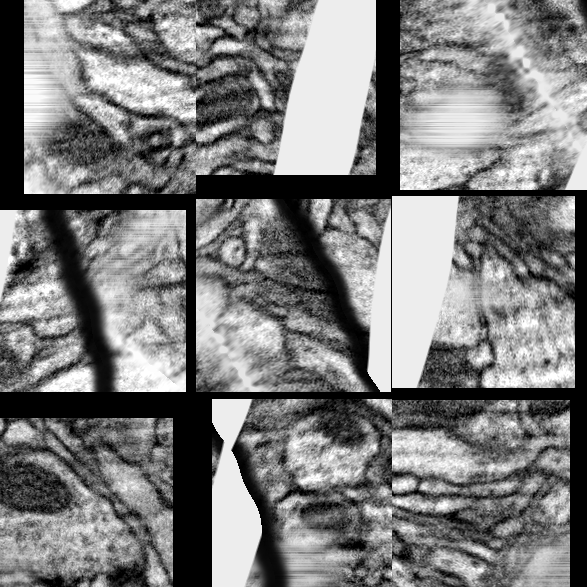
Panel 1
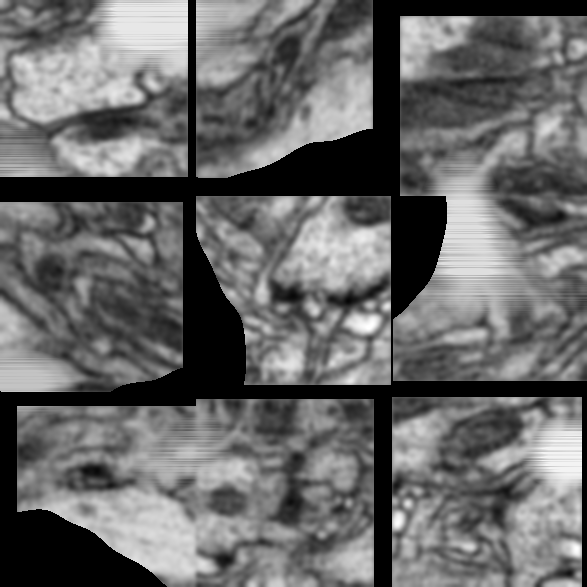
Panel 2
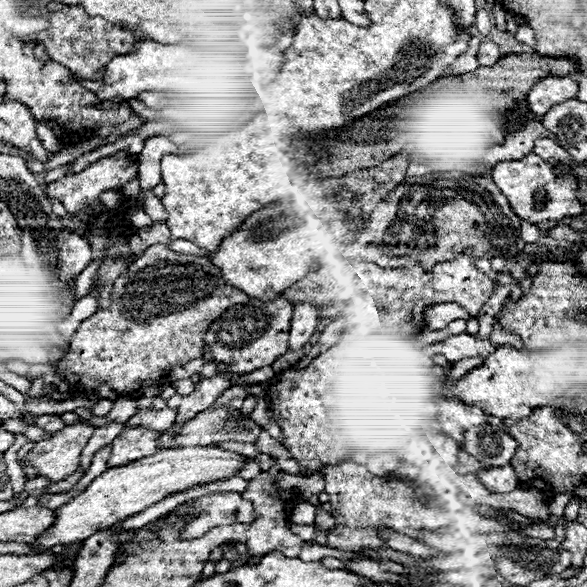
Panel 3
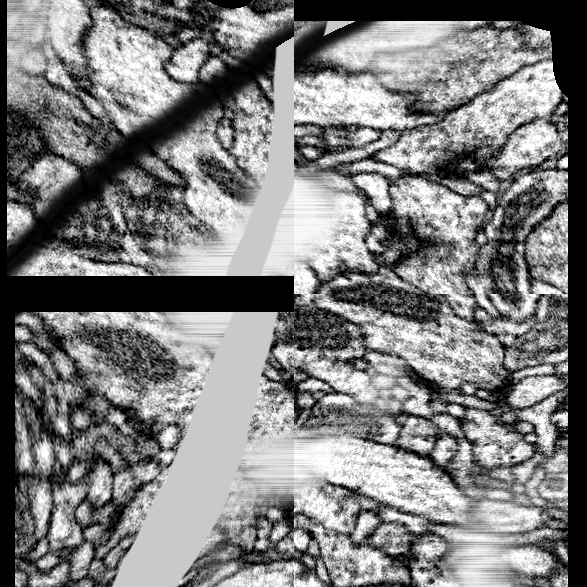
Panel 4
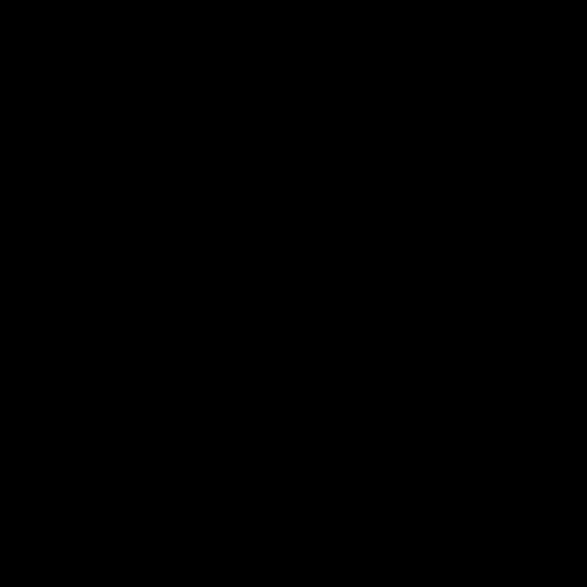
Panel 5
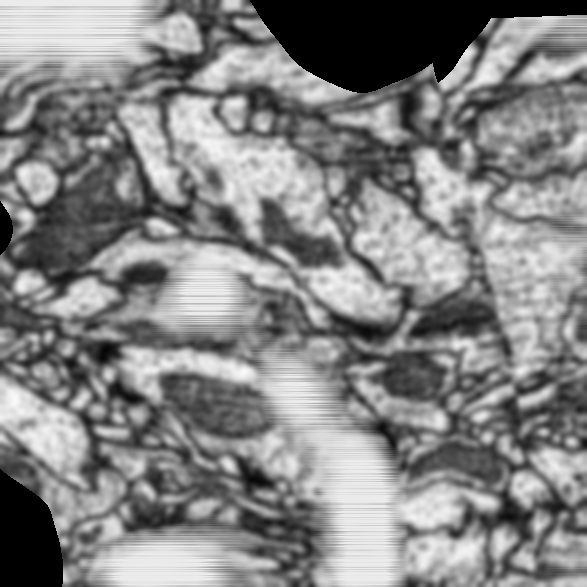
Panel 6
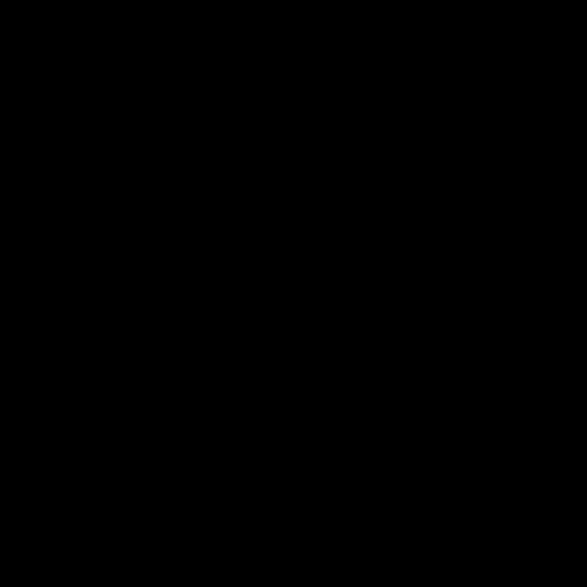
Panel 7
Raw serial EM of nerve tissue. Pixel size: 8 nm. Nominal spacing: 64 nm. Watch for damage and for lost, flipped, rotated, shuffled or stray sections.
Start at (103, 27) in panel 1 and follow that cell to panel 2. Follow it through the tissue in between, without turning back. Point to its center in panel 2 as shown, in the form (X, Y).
(346, 350)

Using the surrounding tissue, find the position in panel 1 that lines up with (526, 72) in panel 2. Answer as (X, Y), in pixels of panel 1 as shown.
(284, 278)

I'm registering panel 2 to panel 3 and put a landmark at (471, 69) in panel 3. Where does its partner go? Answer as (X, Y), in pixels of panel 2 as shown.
(559, 65)

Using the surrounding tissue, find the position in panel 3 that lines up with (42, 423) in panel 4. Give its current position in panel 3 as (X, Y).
(442, 382)

